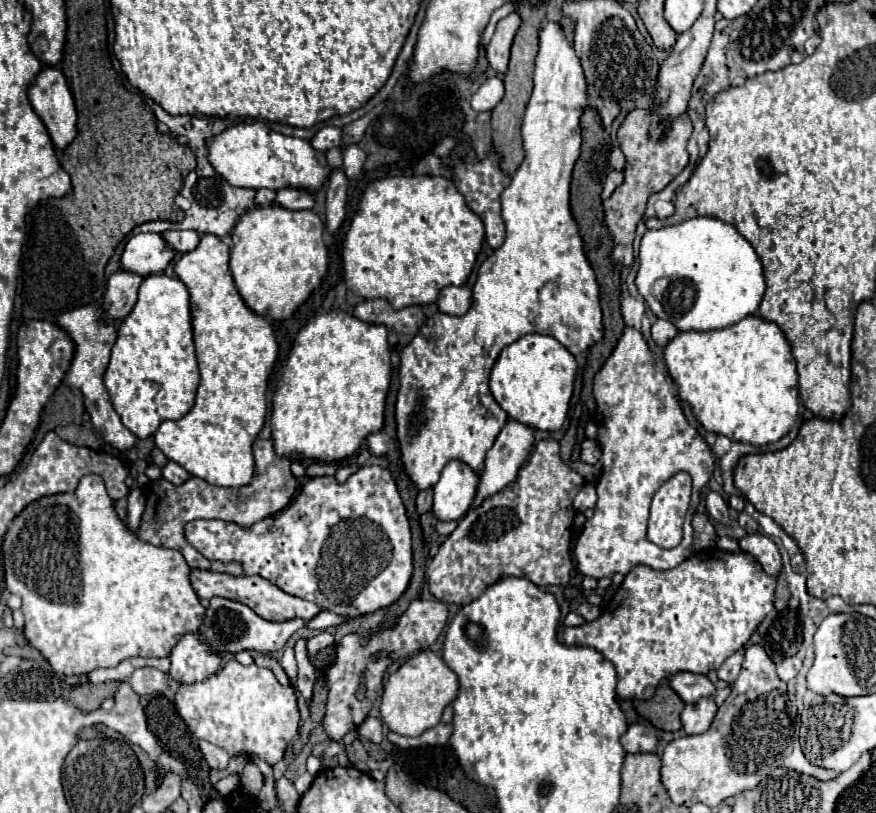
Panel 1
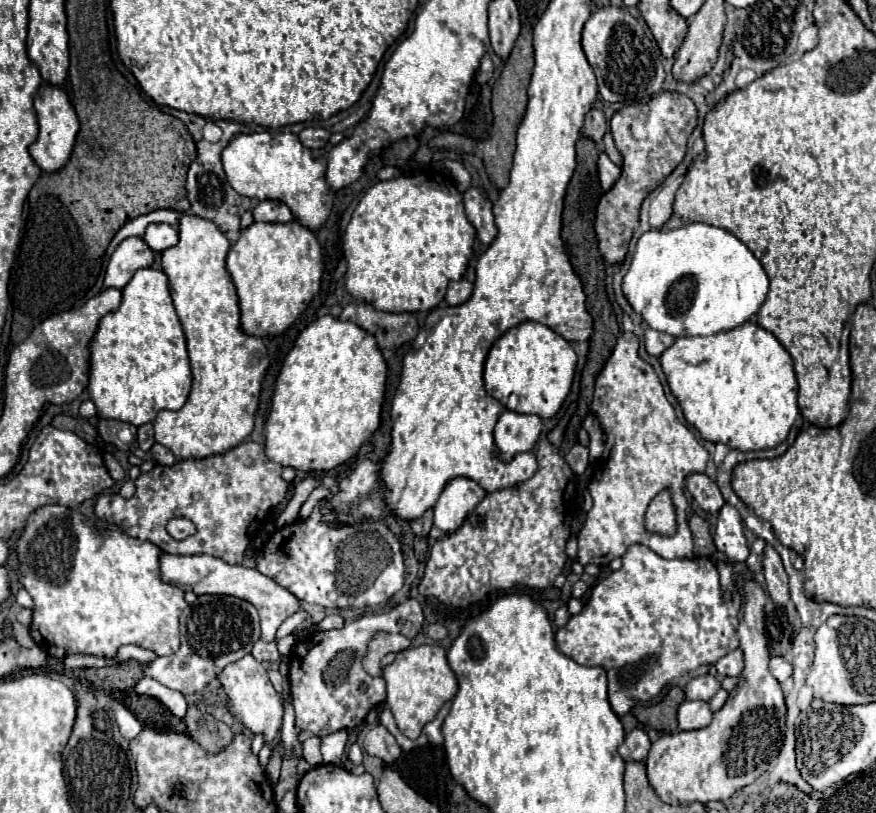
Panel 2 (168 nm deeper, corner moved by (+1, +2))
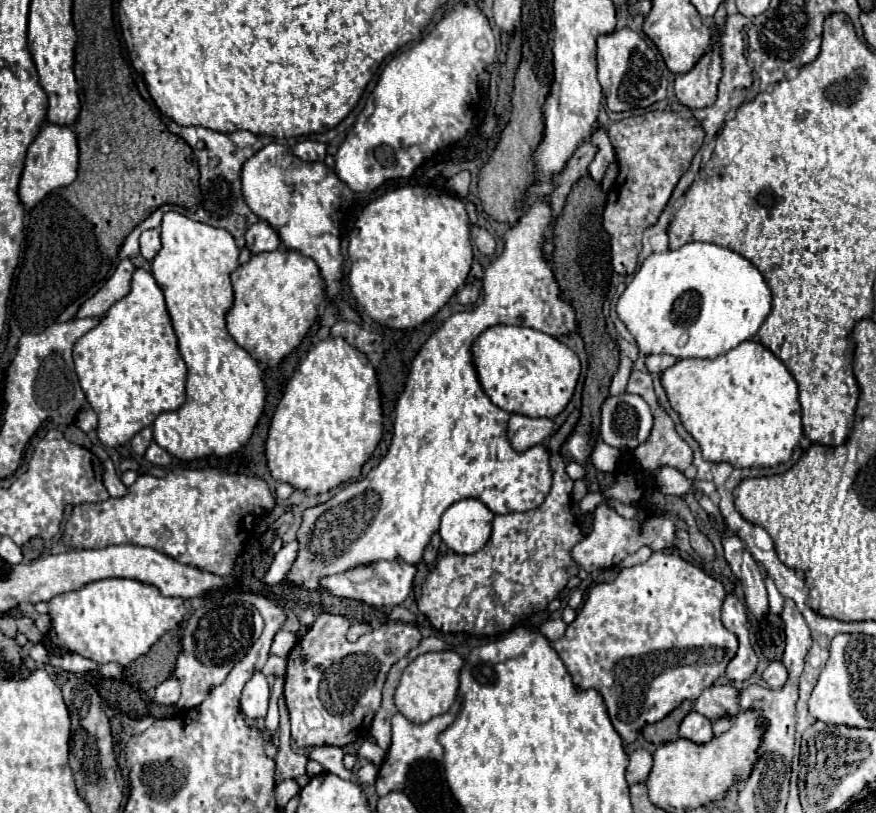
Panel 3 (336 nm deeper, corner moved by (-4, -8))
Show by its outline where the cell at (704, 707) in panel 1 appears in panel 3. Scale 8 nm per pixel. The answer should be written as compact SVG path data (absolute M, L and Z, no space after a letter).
M695 710L689 712L683 718L683 722L679 726L679 734L681 734L681 738L687 738L687 740L691 740L695 744L707 744L713 738L711 722L705 716L697 714Z

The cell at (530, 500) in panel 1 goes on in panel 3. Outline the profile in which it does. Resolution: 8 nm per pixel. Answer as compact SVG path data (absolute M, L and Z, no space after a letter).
M559 454L551 456L553 486L545 502L533 510L519 514L495 516L493 534L483 550L475 554L455 554L447 552L437 566L425 578L421 588L421 598L417 602L419 612L429 618L431 626L442 634L463 632L473 636L495 636L511 630L517 622L531 616L533 612L543 612L551 600L565 588L567 580L579 572L579 566L571 562L571 546L575 546L583 534L571 514L571 490L573 480L565 474L565 462Z

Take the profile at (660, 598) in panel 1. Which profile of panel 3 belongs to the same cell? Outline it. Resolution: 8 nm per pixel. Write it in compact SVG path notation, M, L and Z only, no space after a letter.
M655 552L647 562L623 568L613 582L595 584L563 638L553 648L561 656L567 672L579 690L595 688L607 706L609 718L625 742L635 742L637 734L653 722L663 720L683 700L697 700L727 668L737 652L737 636L721 624L721 604L725 588L701 568L679 554Z

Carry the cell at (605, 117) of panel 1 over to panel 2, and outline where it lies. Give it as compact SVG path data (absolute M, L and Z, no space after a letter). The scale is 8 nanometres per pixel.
M590 108L590 112L586 114L586 122L584 122L584 136L590 136L598 146L602 146L602 136L606 134L608 124L606 124L606 116L600 108Z

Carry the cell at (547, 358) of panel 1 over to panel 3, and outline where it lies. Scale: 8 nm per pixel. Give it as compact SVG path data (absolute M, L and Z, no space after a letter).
M505 324L491 326L473 342L471 352L473 352L473 366L475 366L483 392L489 396L489 400L495 406L511 414L521 412L527 416L555 418L571 400L575 384L579 380L579 372L581 372L579 358L573 350L569 350L557 338L545 332L539 332L535 328L527 328L527 326L505 326Z

